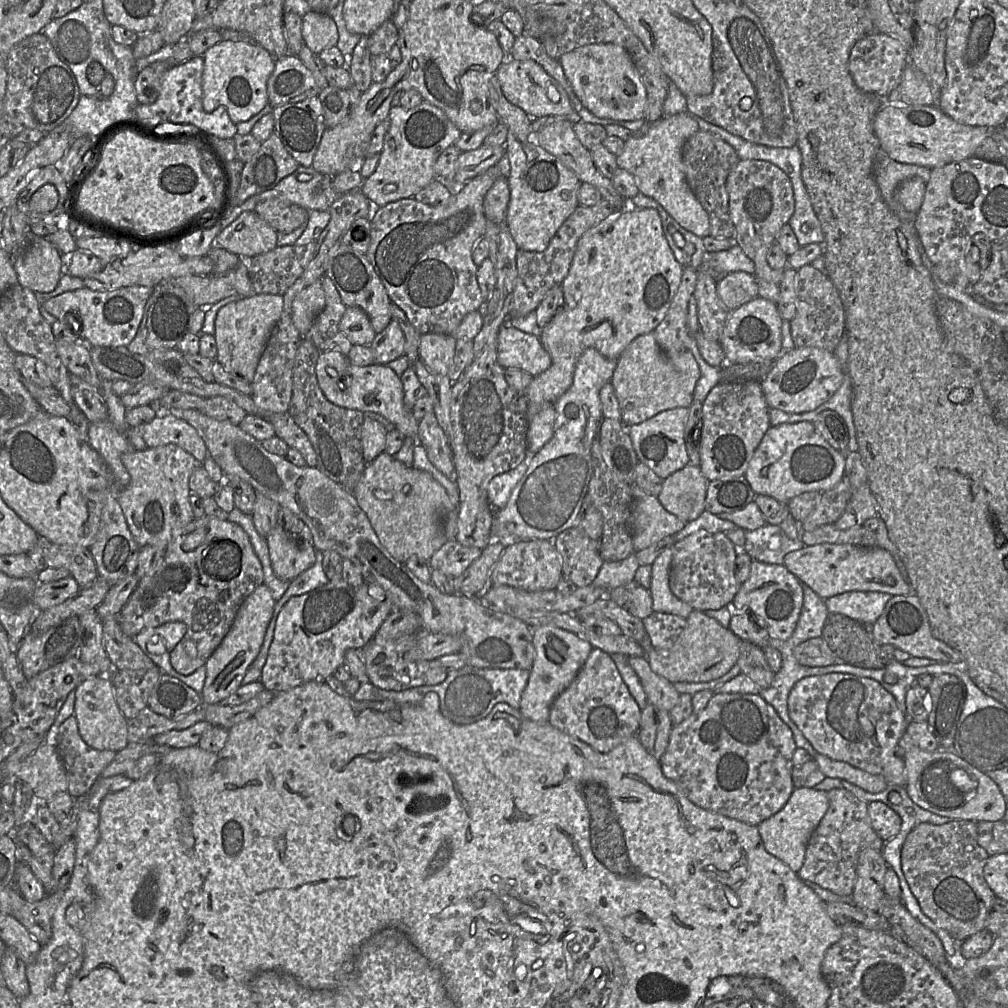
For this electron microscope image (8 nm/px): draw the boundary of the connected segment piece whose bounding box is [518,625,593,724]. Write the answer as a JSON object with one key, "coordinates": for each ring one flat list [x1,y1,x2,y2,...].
{"coordinates":[[539,625,531,628,535,656,518,710,525,718,544,724,548,722,553,701,575,679,593,646,577,634,553,625]]}

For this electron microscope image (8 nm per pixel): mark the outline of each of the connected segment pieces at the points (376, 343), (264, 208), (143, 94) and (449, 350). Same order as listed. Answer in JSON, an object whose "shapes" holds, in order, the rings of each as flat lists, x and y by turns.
{"shapes":[[[392,318,388,326,376,333,370,347,374,364,387,365,389,362,404,355,405,337,398,324]],[[274,197,259,202,254,212,280,233,293,231,306,223,309,217,307,209,283,197]],[[154,62,140,70,135,79,135,92,140,104,153,104,159,97,165,72,179,63]],[[440,333,421,334,419,339,419,359,429,371,447,375,455,355,456,339,452,335]]]}

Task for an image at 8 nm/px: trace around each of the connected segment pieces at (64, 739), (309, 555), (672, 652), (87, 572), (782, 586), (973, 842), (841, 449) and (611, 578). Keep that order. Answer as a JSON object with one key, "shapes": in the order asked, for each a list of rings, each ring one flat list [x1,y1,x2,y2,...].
{"shapes":[[[74,716,60,725,55,736,51,735,50,727,46,738,47,742,53,742,57,748,66,772,67,792,74,799,85,795,91,789,117,753,88,746,79,734]],[[276,525,266,539,272,570,281,580,294,580,316,561,313,544,304,539,293,540,281,526]],[[692,610,686,625,669,650,651,649,646,658,654,673,671,683,709,682,726,674,737,662,741,639,704,611]],[[39,536,27,554,38,572,45,568,65,568,80,588,90,586,98,577,90,547,59,545]],[[752,559,749,576,739,587,730,606,735,612,753,613,764,623,771,640,785,641,796,627,802,604,802,583,784,565]],[[950,820,942,825,921,823,906,837,900,856,903,875,922,912,960,942,985,930,986,919,996,899,983,877,983,869,990,856,977,842,977,825,978,822,969,820]],[[834,411,819,413,812,424,823,439,842,455,848,454,849,435,844,420]],[[634,553,619,561,604,562,590,585,604,588,609,592,634,580,639,566]]]}

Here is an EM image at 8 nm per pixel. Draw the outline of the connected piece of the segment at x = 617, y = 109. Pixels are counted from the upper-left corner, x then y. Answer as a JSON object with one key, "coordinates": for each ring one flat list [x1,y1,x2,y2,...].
{"coordinates":[[614,43,587,44,560,56,559,61,581,104,598,118,635,121,646,116,646,88,628,51]]}

